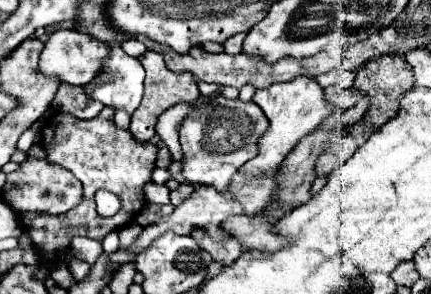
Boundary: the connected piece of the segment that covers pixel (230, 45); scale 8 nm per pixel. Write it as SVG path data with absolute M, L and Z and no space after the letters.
M246 32L228 38L228 40L224 42L224 50L226 50L228 54L238 54L238 52L242 52L242 42L244 42L244 38L246 38Z

